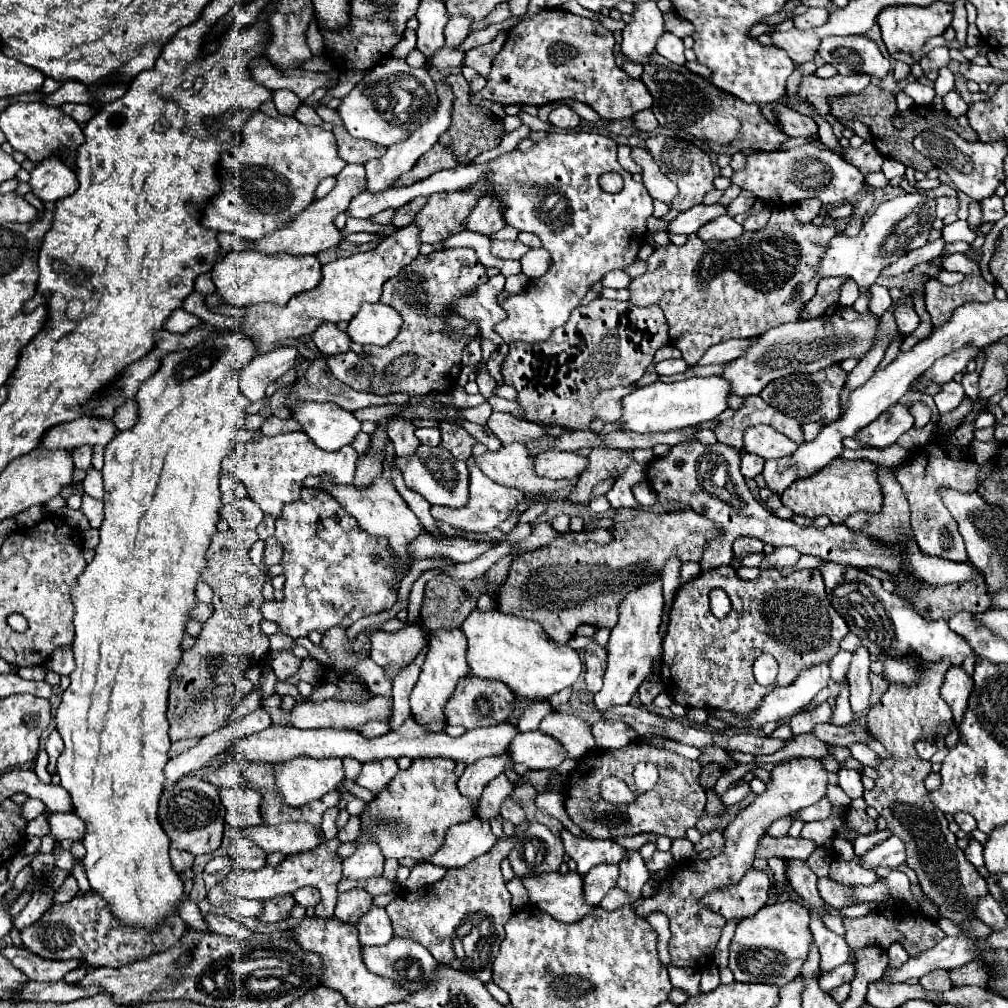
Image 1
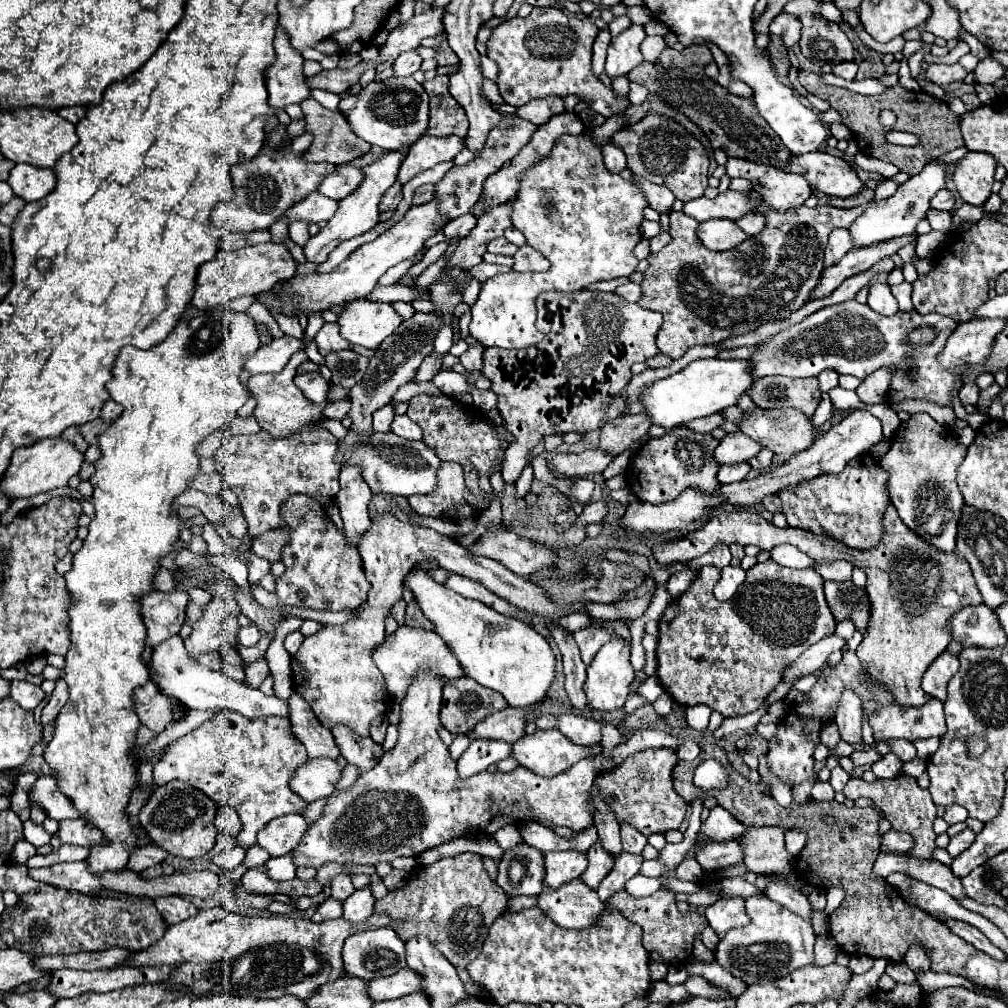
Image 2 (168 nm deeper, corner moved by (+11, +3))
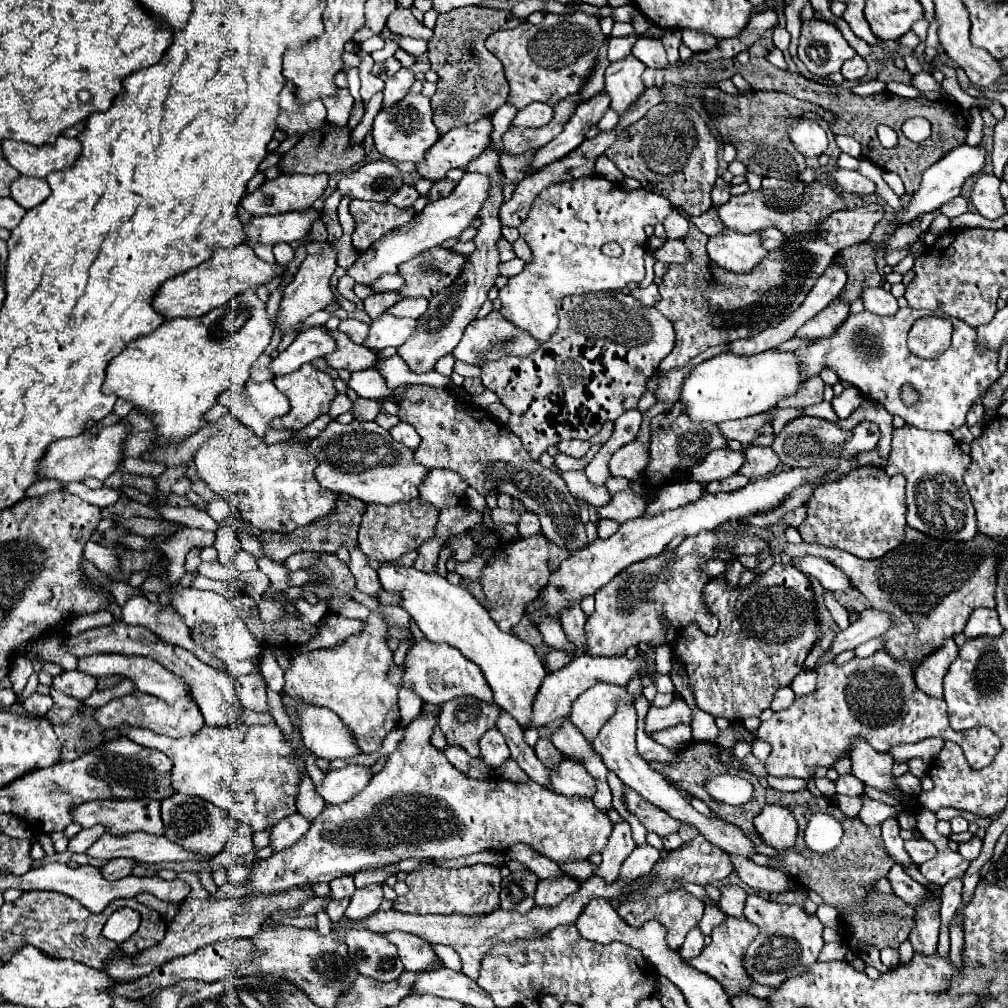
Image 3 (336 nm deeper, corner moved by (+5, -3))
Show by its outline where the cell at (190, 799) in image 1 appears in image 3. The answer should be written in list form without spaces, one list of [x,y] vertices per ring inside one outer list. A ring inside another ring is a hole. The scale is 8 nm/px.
[[[174,794],[172,798],[162,802],[162,820],[166,826],[164,836],[172,842],[178,842],[182,848],[196,852],[196,854],[220,854],[226,846],[228,838],[234,834],[236,820],[230,818],[224,810],[214,806],[212,802],[206,802],[198,796],[186,796],[186,794]]]

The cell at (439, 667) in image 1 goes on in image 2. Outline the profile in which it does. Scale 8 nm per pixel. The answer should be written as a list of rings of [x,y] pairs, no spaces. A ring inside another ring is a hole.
[[[418,672],[414,676],[414,684],[406,690],[402,704],[402,718],[398,724],[400,738],[396,746],[382,756],[376,768],[370,772],[358,776],[358,780],[344,792],[332,794],[328,798],[328,806],[324,810],[324,816],[312,824],[300,844],[294,848],[294,864],[296,866],[314,866],[318,868],[324,862],[338,862],[338,864],[376,864],[376,862],[392,862],[398,856],[420,856],[422,852],[436,848],[444,842],[450,842],[460,836],[470,836],[470,834],[482,834],[482,836],[492,836],[498,828],[506,824],[518,824],[522,820],[534,818],[536,822],[544,826],[568,826],[570,830],[584,830],[592,826],[592,818],[588,812],[588,792],[590,786],[596,778],[596,774],[602,772],[602,762],[604,758],[614,762],[616,766],[622,764],[622,760],[638,750],[650,748],[650,746],[668,746],[676,750],[682,744],[682,738],[672,736],[666,730],[658,728],[640,728],[636,734],[628,738],[628,742],[620,744],[608,756],[594,756],[594,758],[584,758],[576,762],[572,768],[558,776],[542,778],[522,766],[516,770],[502,774],[502,772],[482,772],[472,778],[460,778],[456,772],[456,762],[450,758],[448,746],[440,740],[438,736],[438,726],[440,726],[440,700],[442,700],[442,688],[446,680],[442,676],[434,676],[434,672]]]

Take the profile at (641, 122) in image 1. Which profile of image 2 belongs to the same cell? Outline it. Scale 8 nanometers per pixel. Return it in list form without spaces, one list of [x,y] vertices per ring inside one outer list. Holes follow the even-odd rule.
[[[630,84],[630,102],[634,104],[634,106],[640,106],[644,100],[646,100],[646,96],[648,96],[648,92],[646,92],[646,88],[644,86],[638,86],[638,84]]]

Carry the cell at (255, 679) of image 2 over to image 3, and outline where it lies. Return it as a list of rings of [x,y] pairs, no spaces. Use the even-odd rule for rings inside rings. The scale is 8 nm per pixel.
[[[246,674],[238,676],[234,680],[236,692],[240,696],[240,702],[246,710],[254,712],[268,712],[268,702],[266,702],[266,682],[260,674]]]

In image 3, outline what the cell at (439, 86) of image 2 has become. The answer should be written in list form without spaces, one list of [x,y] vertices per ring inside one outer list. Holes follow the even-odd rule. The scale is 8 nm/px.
[[[464,6],[438,16],[434,36],[428,40],[428,58],[431,69],[439,76],[436,82],[438,90],[432,96],[432,110],[434,126],[440,134],[490,116],[506,104],[508,82],[504,78],[502,64],[486,49],[484,40],[496,30],[516,28],[518,24],[522,24],[522,20],[510,12],[480,6]]]

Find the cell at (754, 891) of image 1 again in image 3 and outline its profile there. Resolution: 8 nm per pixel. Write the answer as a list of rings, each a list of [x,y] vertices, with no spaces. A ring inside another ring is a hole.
[[[728,916],[720,926],[714,928],[712,942],[702,948],[700,956],[688,960],[688,964],[694,966],[696,970],[706,972],[708,976],[716,978],[716,982],[722,984],[722,988],[726,990],[726,994],[730,998],[746,996],[746,994],[750,994],[748,990],[750,990],[750,986],[754,982],[752,982],[752,978],[748,978],[748,974],[744,970],[744,950],[750,946],[750,942],[756,938],[756,934],[758,934],[758,930],[756,930],[756,926],[752,922],[746,922],[744,918],[738,920],[738,918]]]

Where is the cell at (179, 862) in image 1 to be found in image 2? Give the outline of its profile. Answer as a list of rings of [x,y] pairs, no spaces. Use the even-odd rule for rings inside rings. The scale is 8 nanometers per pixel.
[[[146,844],[146,848],[138,848],[132,852],[130,856],[130,868],[134,872],[142,872],[150,866],[156,866],[156,864],[162,864],[166,860],[168,852],[156,844]]]

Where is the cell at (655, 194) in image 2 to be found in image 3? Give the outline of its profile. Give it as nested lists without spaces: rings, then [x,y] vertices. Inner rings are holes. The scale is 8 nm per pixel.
[[[672,210],[670,216],[664,220],[666,236],[668,240],[684,240],[690,230],[690,222],[678,214],[678,210]]]

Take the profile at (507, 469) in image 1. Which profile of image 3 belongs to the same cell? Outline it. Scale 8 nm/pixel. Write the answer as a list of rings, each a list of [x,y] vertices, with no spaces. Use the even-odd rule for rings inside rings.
[[[522,512],[520,514],[520,522],[518,522],[518,534],[522,538],[528,538],[528,536],[534,536],[540,532],[540,522],[536,518],[536,514],[532,512]]]

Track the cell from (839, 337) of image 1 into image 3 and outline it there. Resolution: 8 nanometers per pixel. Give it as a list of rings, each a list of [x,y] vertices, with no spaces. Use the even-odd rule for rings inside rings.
[[[910,306],[900,308],[894,316],[878,316],[872,312],[854,314],[832,338],[820,338],[818,342],[796,350],[802,374],[808,380],[818,376],[824,366],[830,366],[842,382],[850,382],[866,398],[880,402],[890,414],[902,416],[906,424],[950,434],[966,422],[966,412],[972,408],[974,400],[1000,378],[998,354],[980,350],[980,346],[976,346],[976,328],[958,318],[950,318],[954,324],[950,348],[934,360],[914,356],[906,344],[906,336],[912,324],[928,314],[928,310],[914,310]],[[904,384],[912,384],[920,394],[920,400],[914,406],[906,406],[900,400],[900,388]]]

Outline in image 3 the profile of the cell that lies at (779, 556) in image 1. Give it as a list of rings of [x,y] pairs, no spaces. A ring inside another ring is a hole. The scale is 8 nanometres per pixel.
[[[804,556],[798,558],[798,568],[810,576],[814,576],[816,580],[820,580],[820,584],[826,590],[848,590],[852,584],[848,582],[848,576],[834,566],[832,562],[828,562],[826,558],[816,558],[816,556]]]

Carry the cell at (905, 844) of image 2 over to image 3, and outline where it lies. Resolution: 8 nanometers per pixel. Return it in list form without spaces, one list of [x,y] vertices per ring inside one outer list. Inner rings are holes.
[[[920,838],[920,840],[908,840],[908,842],[904,844],[904,848],[906,848],[910,860],[912,860],[916,866],[920,866],[920,864],[924,864],[924,862],[928,862],[930,858],[936,856],[936,846],[934,846],[932,842],[924,840],[924,838]]]

